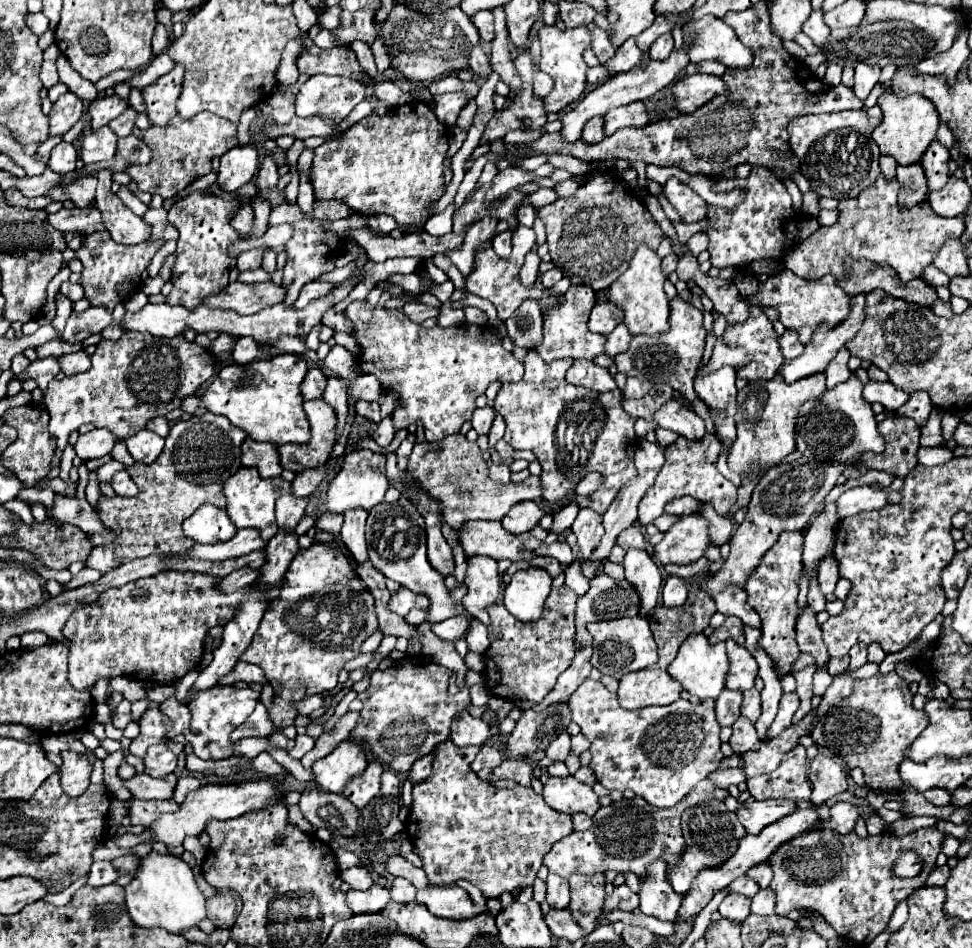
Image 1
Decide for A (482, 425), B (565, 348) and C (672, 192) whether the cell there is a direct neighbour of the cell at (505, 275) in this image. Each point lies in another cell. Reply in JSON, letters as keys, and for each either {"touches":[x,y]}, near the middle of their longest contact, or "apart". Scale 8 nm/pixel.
{"A":"apart","B":{"touches":[556,306]},"C":"apart"}

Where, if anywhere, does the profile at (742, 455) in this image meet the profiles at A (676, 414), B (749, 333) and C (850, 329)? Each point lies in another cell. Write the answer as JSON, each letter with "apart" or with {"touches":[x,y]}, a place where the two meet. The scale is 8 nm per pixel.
{"A":"apart","B":{"touches":[764,379]},"C":{"touches":[798,379]}}

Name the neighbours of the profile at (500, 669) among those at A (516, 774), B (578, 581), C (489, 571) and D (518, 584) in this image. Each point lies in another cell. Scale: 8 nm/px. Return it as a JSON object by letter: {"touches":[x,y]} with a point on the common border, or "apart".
{"A":"apart","B":{"touches":[571,589]},"C":{"touches":[488,612]},"D":{"touches":[520,619]}}

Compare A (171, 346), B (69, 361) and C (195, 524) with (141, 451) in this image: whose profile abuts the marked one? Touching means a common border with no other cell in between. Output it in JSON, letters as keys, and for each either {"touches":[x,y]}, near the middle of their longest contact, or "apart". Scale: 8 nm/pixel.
{"A":{"touches":[136,432]},"B":"apart","C":"apart"}

